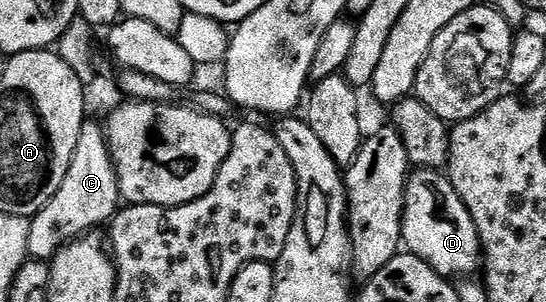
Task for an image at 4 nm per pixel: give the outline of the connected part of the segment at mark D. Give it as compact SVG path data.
M419 168L411 171L406 181L406 201L402 204L402 244L411 256L418 256L432 270L447 278L466 278L470 272L479 271L480 245L478 231L472 222L472 214L464 206L460 194L450 185L449 179L441 171L432 168Z

